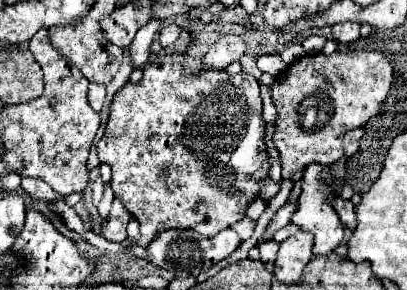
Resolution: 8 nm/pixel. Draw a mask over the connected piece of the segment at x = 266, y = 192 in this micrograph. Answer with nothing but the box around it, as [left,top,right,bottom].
[255,176,279,200]

